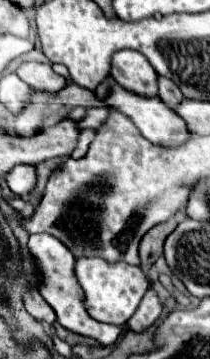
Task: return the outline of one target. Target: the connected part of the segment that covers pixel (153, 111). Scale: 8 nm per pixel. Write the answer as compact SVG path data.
M111 83L109 85L109 95L103 99L105 105L109 109L115 109L119 113L123 113L125 117L129 117L137 129L141 131L143 137L147 137L149 141L153 143L159 143L159 145L169 145L169 147L175 147L177 143L183 143L189 139L189 131L187 131L187 125L183 123L183 119L179 119L179 115L175 115L173 109L169 109L161 99L157 97L145 97L145 95L137 95L137 93L131 93L127 89L123 89L121 85L117 83Z

